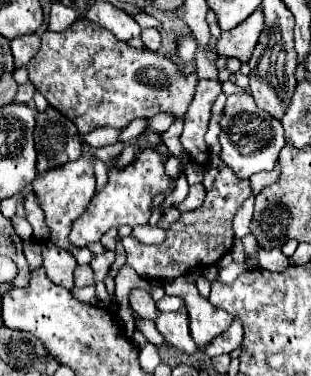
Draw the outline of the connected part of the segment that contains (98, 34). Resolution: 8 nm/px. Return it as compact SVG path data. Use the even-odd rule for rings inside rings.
M79 17L65 31L45 31L41 49L27 67L31 83L37 85L51 107L77 125L81 135L99 127L125 129L133 119L153 117L161 111L183 117L199 83L197 75L181 75L167 57L147 49L133 49L87 17Z

